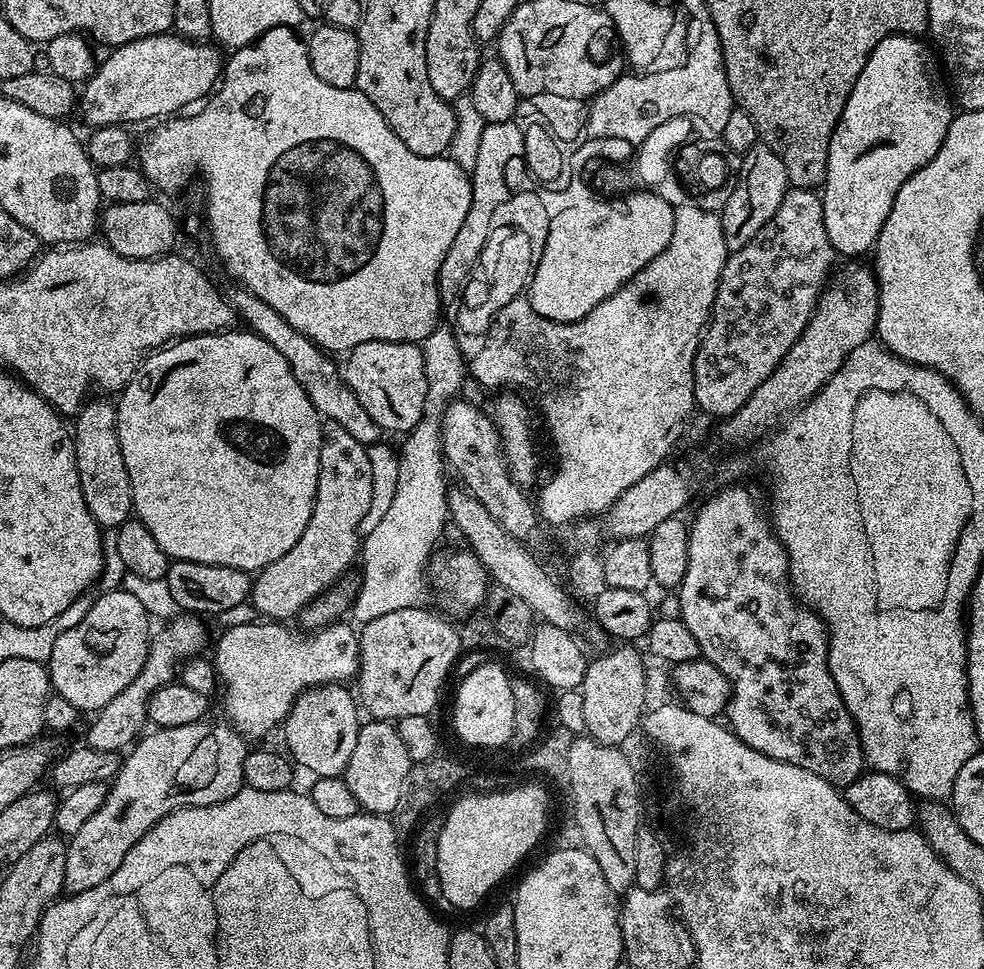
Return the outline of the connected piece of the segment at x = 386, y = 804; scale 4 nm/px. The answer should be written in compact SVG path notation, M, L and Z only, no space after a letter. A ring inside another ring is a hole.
M369 719L360 725L354 754L350 754L350 762L342 778L365 813L391 814L402 798L404 783L408 781L408 771L412 765L412 758L399 736L397 725L387 720Z

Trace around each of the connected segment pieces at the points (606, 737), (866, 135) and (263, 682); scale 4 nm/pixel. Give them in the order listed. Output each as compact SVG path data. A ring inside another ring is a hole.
M620 646L617 652L608 652L605 651L603 654L605 656L600 656L595 660L595 658L589 659L588 669L586 670L586 678L579 686L579 691L582 694L582 707L584 711L584 717L586 717L586 726L584 727L584 732L587 733L589 737L592 737L593 740L596 740L600 744L609 744L620 746L623 745L623 740L628 740L632 736L632 731L639 729L642 724L642 717L645 715L646 707L644 708L644 699L648 696L648 680L644 677L644 660L640 657L639 647L636 646Z
M887 36L874 46L866 66L862 66L862 74L858 74L850 90L850 98L846 98L846 106L830 138L826 178L822 185L824 221L833 253L840 255L841 252L848 256L844 258L860 258L863 252L873 251L878 234L890 214L890 206L894 206L894 198L898 190L902 190L902 182L938 154L946 138L946 130L950 130L954 115L950 92L942 79L933 49L928 49L924 42L915 36Z
M257 622L250 625L225 628L220 632L220 641L216 644L214 667L219 683L224 684L224 712L236 723L240 732L249 732L260 736L267 728L283 725L288 711L292 708L305 688L319 684L339 684L348 682L360 671L360 638L357 629L351 623L337 622L324 628L291 632L288 626L280 622Z

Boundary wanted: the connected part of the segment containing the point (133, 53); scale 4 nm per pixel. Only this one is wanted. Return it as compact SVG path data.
M168 32L113 47L109 51L112 53L105 60L101 59L96 71L83 81L82 91L78 96L79 115L84 115L85 122L92 128L111 124L133 126L132 124L140 124L143 120L156 122L161 118L175 117L187 104L200 99L203 101L219 85L226 63L219 51L221 49L215 43L185 40L182 36Z

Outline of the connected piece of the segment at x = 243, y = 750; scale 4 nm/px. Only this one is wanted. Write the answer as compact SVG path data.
M201 722L198 724L187 724L186 726L174 726L173 728L156 728L155 730L152 730L152 733L149 731L147 734L141 735L139 739L131 745L130 751L123 757L121 768L107 785L108 793L104 799L104 804L94 814L90 814L90 818L86 818L86 822L80 827L78 834L74 834L67 841L68 861L66 862L66 874L64 875L65 893L75 894L77 892L85 892L94 886L98 886L102 882L106 882L110 878L110 874L114 874L114 870L118 870L118 866L122 866L126 854L130 854L132 847L134 847L134 845L136 845L162 817L169 816L170 813L176 812L180 808L197 808L198 806L217 804L226 798L230 798L234 794L238 794L238 790L245 787L244 759L250 750L250 744L247 744L247 742L244 741L230 725L208 723L209 722Z

